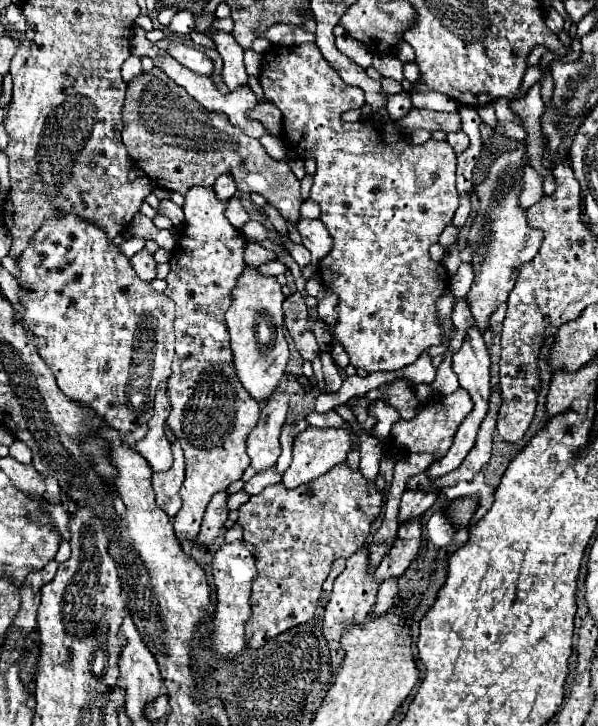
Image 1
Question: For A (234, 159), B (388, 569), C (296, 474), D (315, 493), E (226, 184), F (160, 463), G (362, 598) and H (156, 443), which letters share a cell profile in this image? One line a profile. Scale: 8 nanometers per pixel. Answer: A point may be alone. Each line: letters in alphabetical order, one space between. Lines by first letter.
A
B
C
D
E
F H
G

